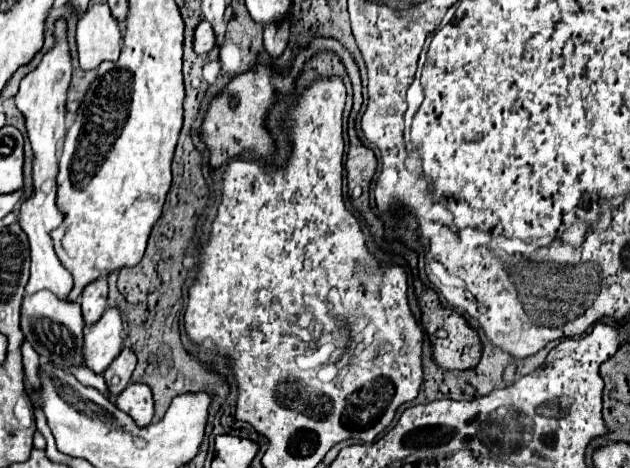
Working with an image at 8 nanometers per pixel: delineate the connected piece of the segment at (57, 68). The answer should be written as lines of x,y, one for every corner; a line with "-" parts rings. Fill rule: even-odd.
58,19
54,23
54,45
44,53
40,65
22,79
20,91
16,93
16,107
26,117
26,129
34,149
34,195
26,199
20,207
20,225
30,239
30,259
32,259
26,293
34,295
42,289
48,289
64,301
72,291
72,275
58,261
50,233
62,223
64,217
62,211
56,207
56,175
58,175
56,145
66,133
64,117
70,81
72,81
72,55
66,37
66,19

